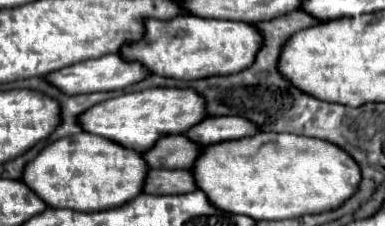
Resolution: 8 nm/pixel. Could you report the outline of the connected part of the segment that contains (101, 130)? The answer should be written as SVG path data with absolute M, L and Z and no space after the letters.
M149 88L141 92L121 94L95 104L79 116L79 126L89 132L117 142L129 150L149 150L159 138L169 134L183 134L195 122L205 118L205 100L191 88Z

